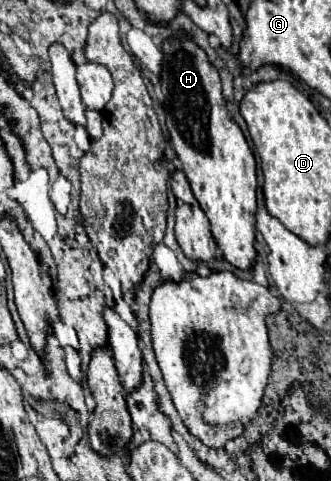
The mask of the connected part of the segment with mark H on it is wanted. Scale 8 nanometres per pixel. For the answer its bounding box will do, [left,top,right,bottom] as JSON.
[160,30,256,270]

